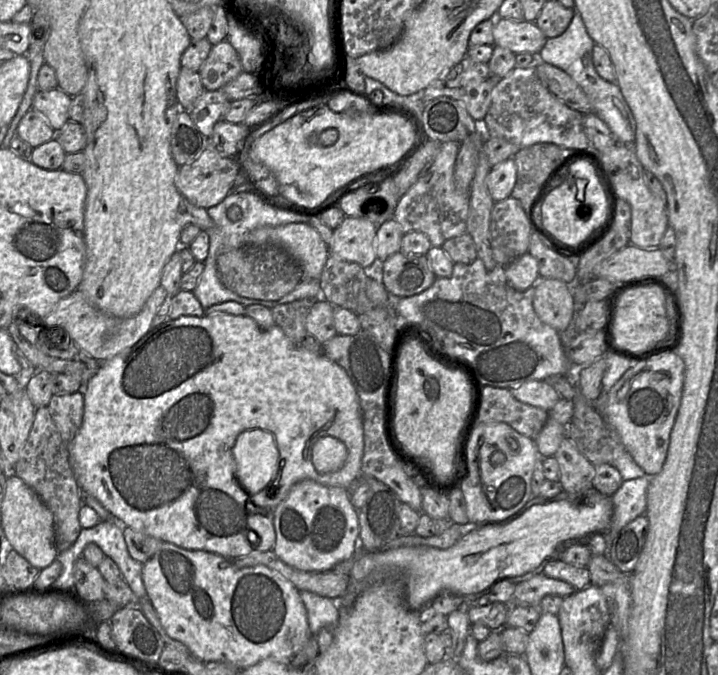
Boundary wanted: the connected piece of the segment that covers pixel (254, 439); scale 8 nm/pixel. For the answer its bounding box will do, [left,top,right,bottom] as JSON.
[232,428,279,494]

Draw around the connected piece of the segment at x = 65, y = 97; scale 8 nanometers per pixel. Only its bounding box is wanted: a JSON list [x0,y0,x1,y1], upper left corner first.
[32,87,72,131]

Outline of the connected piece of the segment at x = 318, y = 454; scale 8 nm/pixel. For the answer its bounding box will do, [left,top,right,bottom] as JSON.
[312,436,347,473]

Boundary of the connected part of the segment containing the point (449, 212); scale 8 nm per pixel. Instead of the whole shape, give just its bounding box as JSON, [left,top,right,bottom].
[391,142,469,247]

